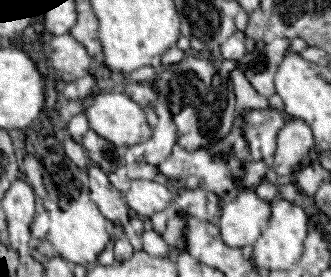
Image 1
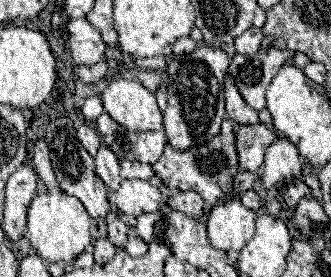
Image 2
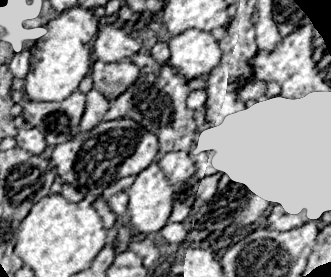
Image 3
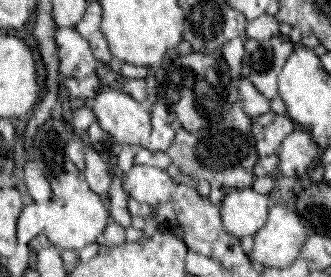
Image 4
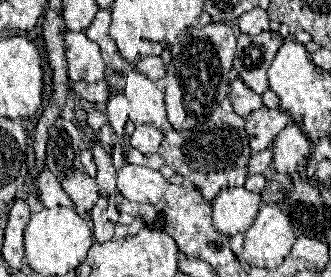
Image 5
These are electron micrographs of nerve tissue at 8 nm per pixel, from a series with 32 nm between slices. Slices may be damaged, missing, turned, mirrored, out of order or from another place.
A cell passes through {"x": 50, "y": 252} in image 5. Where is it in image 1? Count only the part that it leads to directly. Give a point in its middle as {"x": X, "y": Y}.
{"x": 77, "y": 228}

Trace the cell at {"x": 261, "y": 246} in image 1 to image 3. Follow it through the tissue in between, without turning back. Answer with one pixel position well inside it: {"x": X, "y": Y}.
{"x": 204, "y": 7}

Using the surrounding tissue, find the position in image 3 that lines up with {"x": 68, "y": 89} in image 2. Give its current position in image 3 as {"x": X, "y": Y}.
{"x": 172, "y": 264}

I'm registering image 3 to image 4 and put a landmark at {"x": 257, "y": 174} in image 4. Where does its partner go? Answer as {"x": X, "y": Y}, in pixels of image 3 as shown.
{"x": 154, "y": 63}

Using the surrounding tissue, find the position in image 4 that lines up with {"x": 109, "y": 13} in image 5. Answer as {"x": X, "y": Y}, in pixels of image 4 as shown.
{"x": 100, "y": 8}

